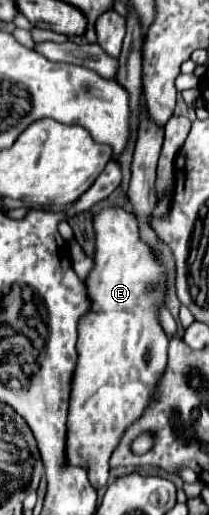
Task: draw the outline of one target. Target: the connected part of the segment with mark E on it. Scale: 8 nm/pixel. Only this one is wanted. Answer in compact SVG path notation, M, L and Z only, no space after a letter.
M123 207L103 209L95 215L95 267L87 279L91 295L91 311L79 323L79 363L73 375L73 395L67 421L67 459L71 465L89 469L89 479L95 487L105 487L109 479L109 455L117 447L125 427L133 423L145 409L155 391L161 369L165 369L169 339L159 327L155 305L163 303L163 267L139 239L135 215Z

